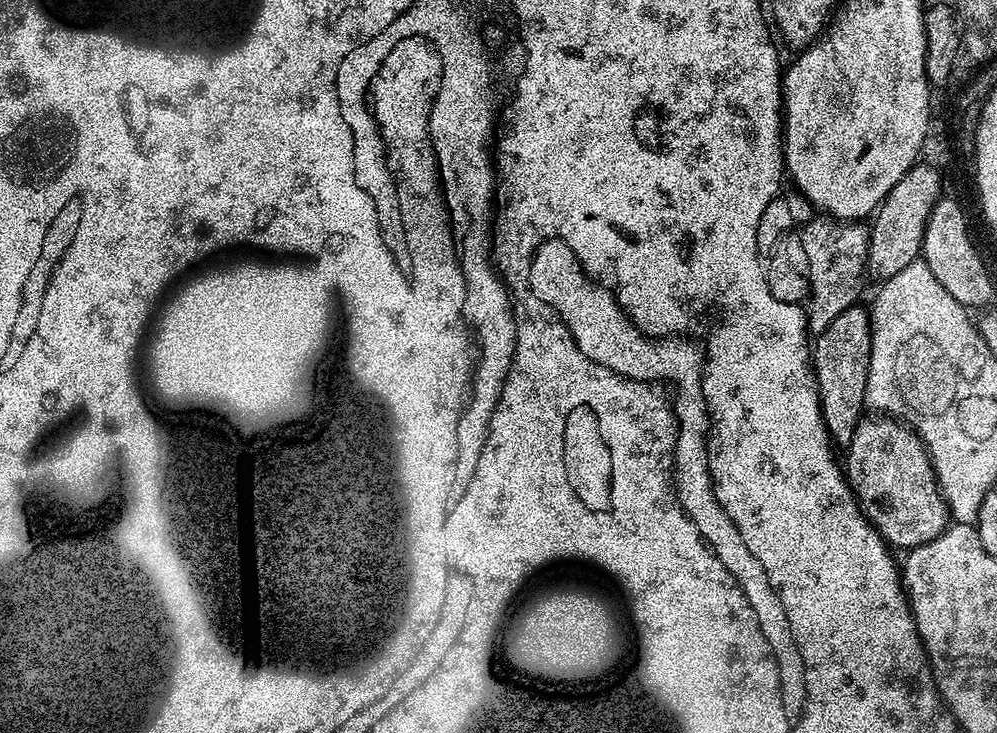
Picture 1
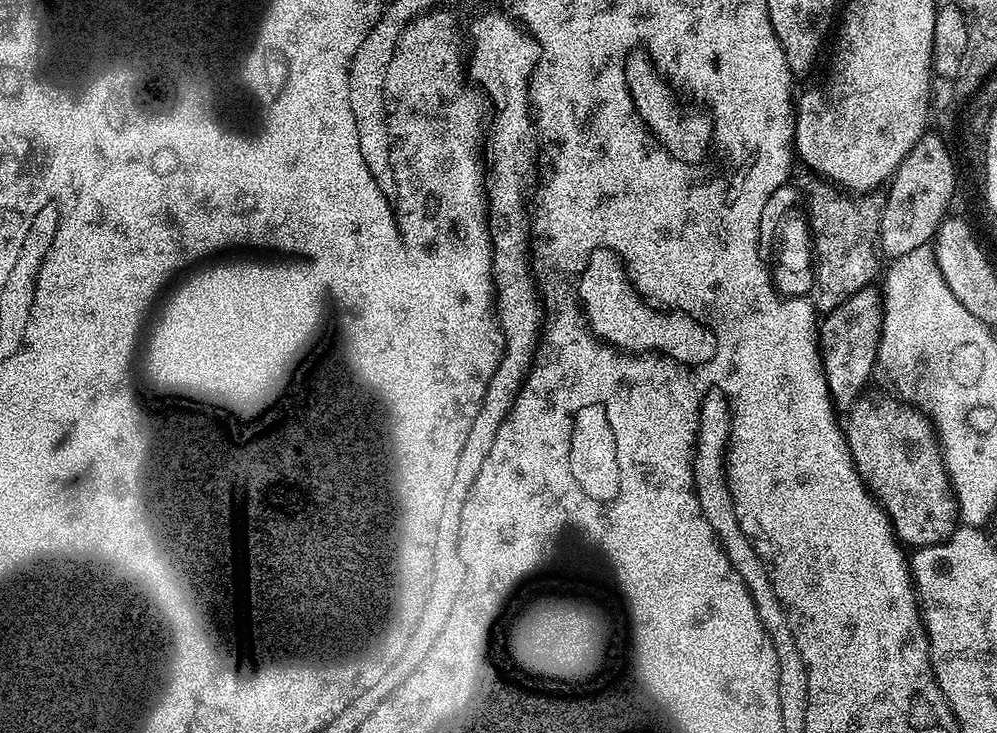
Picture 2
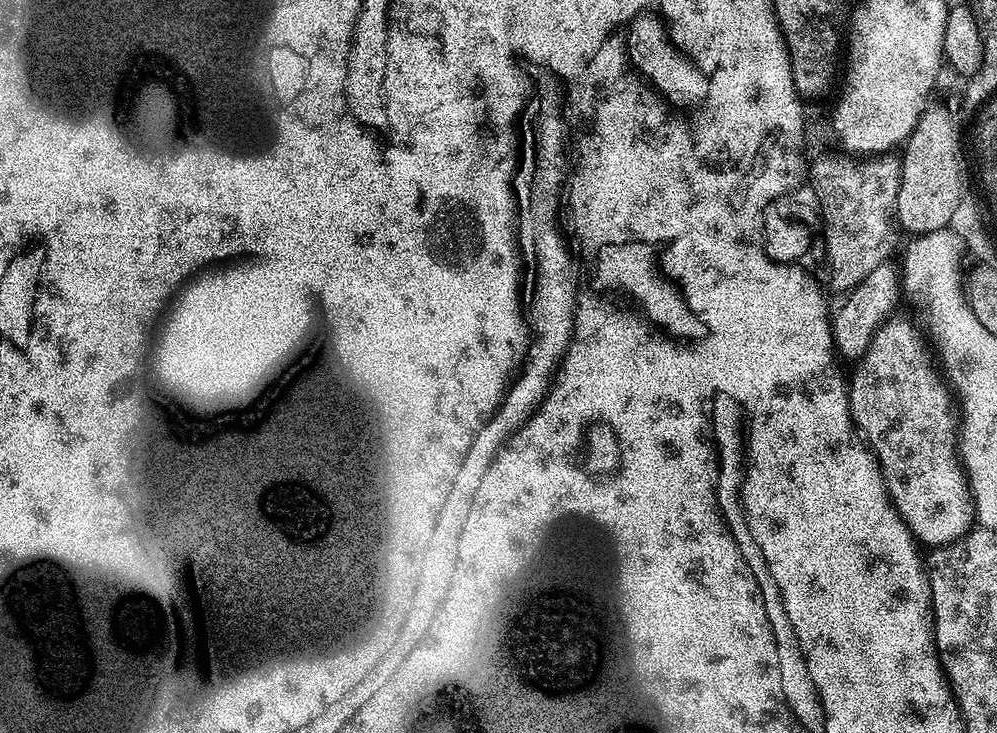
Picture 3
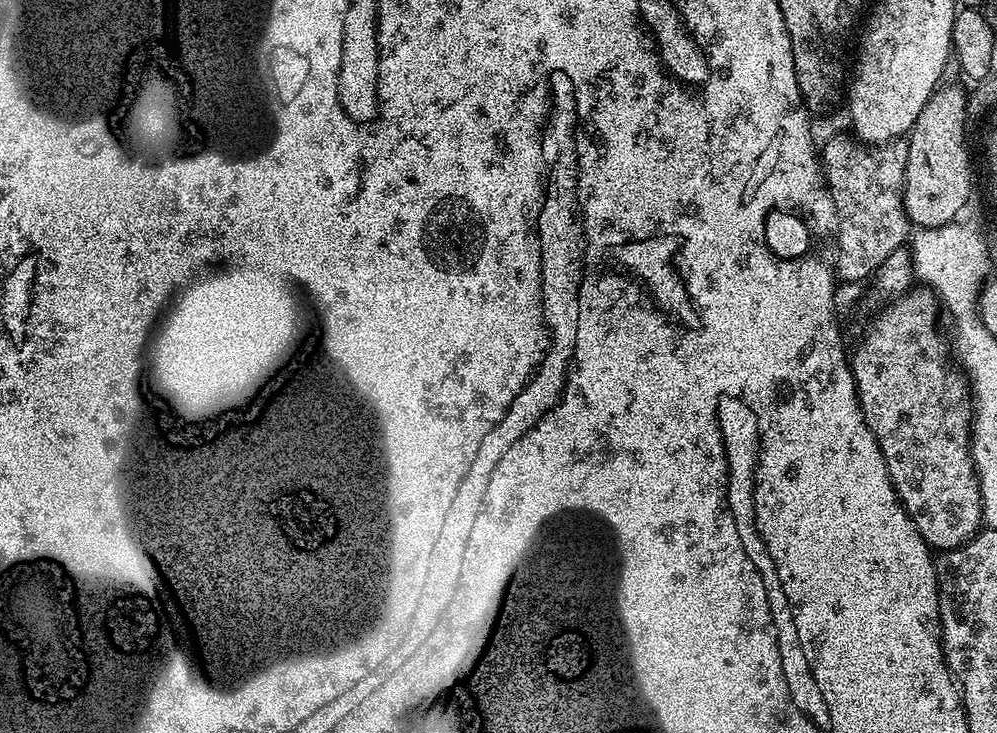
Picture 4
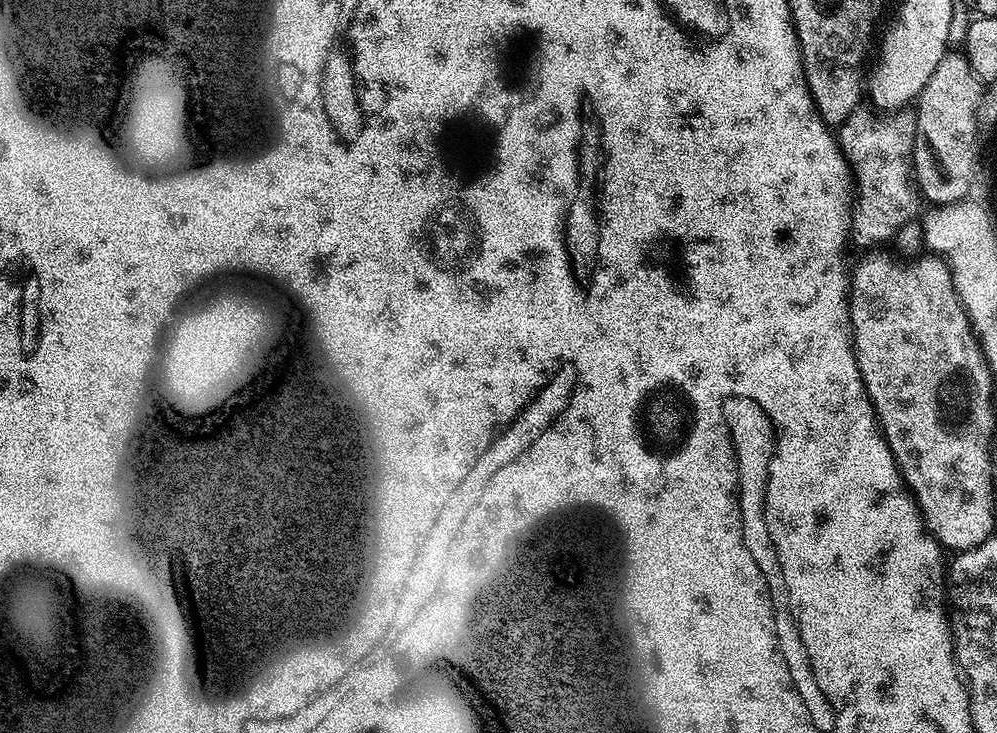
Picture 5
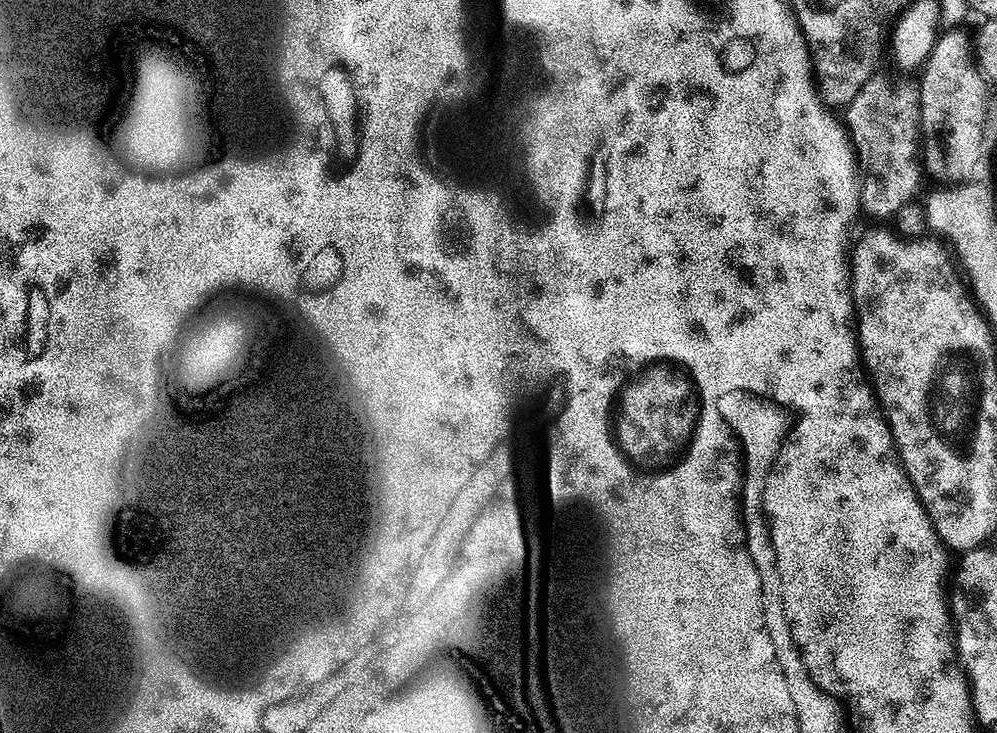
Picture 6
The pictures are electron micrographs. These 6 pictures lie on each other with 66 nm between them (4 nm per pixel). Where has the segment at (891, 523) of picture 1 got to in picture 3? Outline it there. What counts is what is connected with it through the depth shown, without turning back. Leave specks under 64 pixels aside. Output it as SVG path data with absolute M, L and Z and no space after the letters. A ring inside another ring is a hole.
M894 323L881 325L867 355L855 365L856 373L852 380L850 376L848 405L852 411L852 422L863 443L871 448L880 463L880 473L888 487L888 498L912 535L921 545L953 544L972 531L976 519L972 488L958 455L958 420L954 415L954 400L948 386L932 373L928 354L920 348L911 326Z

